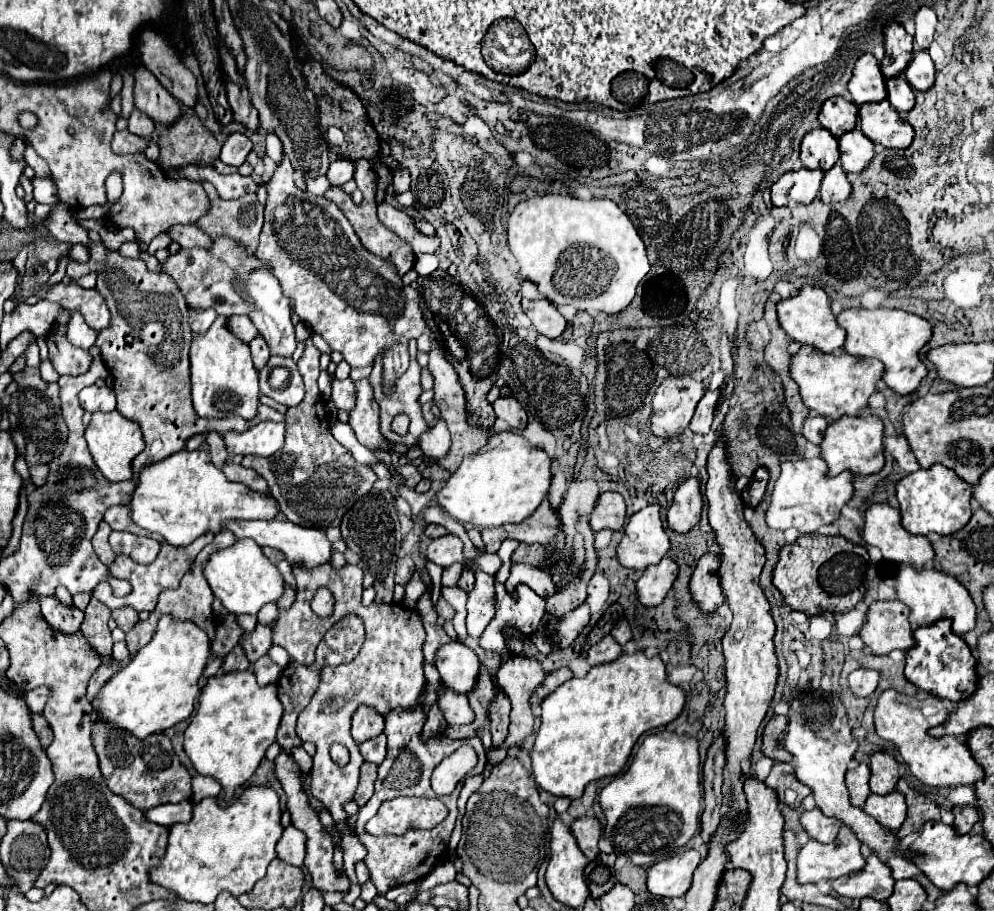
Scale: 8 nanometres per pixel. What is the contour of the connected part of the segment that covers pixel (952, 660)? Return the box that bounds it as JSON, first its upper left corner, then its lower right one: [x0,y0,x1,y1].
[906,620,978,702]

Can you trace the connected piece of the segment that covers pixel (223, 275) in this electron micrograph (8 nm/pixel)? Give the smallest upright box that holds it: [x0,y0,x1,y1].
[162,238,296,358]

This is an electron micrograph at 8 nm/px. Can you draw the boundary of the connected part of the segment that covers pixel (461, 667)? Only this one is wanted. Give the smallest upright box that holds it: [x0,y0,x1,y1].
[436,642,480,696]

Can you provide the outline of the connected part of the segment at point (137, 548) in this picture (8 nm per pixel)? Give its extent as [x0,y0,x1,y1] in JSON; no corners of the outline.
[110,532,160,564]

